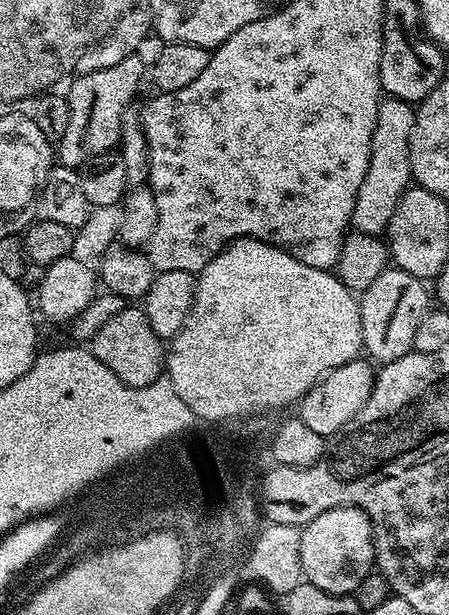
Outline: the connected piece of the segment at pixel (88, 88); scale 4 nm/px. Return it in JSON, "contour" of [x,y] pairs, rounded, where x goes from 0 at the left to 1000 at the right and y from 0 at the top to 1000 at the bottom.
{"contour":[[[310,89],[272,94],[272,101],[261,101],[254,107],[243,107],[238,114],[209,114],[189,124],[169,124],[163,128],[160,145],[147,150],[156,179],[156,198],[145,218],[129,229],[129,260],[145,273],[185,275],[214,254],[225,254],[229,247],[252,246],[267,233],[267,207],[276,197],[281,179],[296,174],[294,161],[303,156],[303,148],[312,143],[312,128],[323,128],[325,104],[312,99]]]}

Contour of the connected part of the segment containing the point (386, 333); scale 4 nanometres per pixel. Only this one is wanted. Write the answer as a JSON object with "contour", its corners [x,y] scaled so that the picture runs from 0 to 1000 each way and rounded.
{"contour":[[[866,433],[824,465],[800,476],[802,491],[802,522],[806,524],[806,550],[811,551],[808,571],[817,574],[831,587],[846,585],[849,593],[878,589],[895,582],[909,572],[918,571],[922,563],[922,535],[929,533],[931,524],[940,524],[940,511],[949,511],[958,499],[958,475],[949,470],[947,457],[922,452],[922,446],[904,446],[904,439]]]}

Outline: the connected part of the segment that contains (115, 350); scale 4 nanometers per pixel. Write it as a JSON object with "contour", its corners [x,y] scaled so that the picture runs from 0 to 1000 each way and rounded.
{"contour":[[[283,498],[256,511],[216,541],[203,546],[200,569],[227,589],[227,595],[245,595],[254,608],[281,628],[323,631],[359,616],[361,600],[370,592],[370,572],[352,543],[334,532],[318,499]]]}

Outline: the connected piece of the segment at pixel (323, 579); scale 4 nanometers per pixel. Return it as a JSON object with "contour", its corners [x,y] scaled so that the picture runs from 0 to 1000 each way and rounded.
{"contour":[[[746,826],[726,829],[726,836],[708,836],[708,842],[675,854],[668,867],[668,912],[677,928],[675,941],[688,950],[708,953],[708,959],[726,959],[746,969],[771,969],[791,964],[793,956],[833,927],[837,896],[829,880],[829,844],[802,826]]]}

